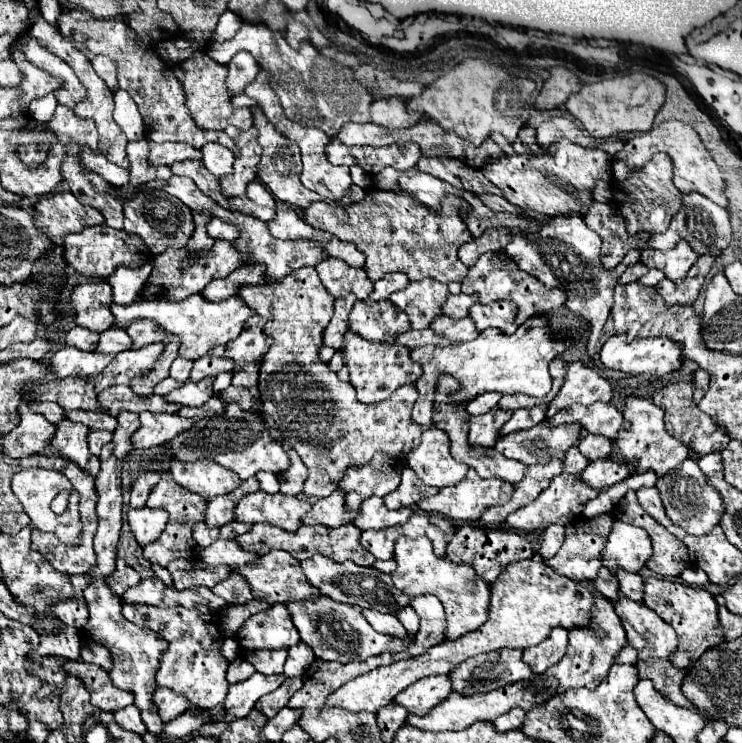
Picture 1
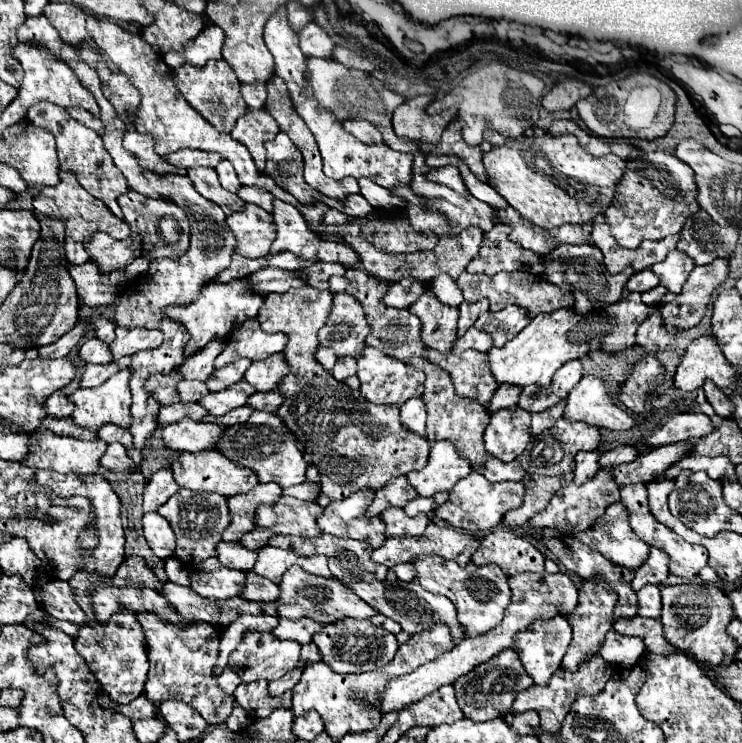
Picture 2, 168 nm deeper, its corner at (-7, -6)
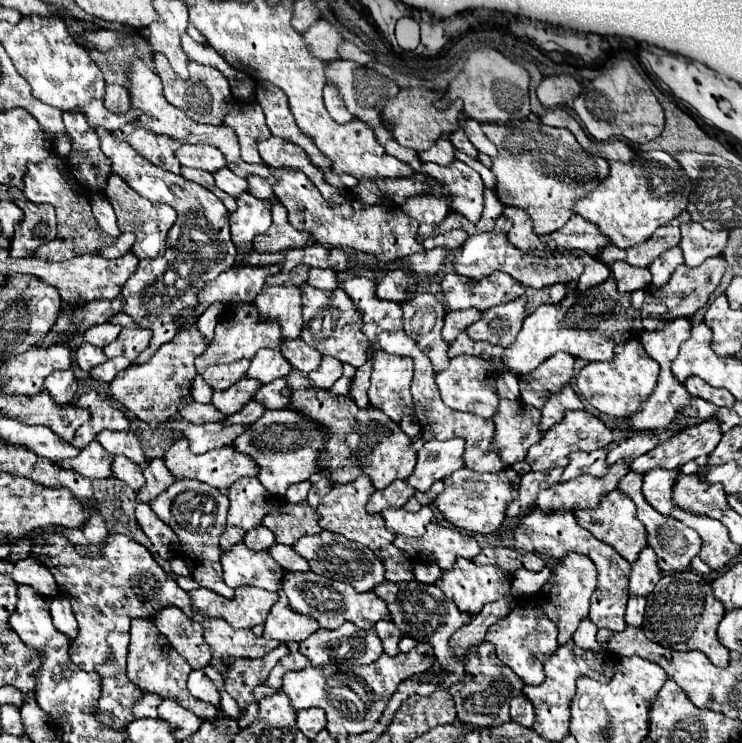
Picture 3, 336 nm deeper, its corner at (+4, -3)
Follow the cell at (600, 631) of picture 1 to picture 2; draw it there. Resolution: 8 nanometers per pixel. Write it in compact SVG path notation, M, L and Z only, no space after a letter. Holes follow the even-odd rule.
M598 575L594 581L582 581L580 587L578 587L578 605L574 607L572 615L568 615L568 623L572 627L572 643L562 659L562 667L564 669L570 669L570 671L576 671L578 669L578 663L584 661L588 655L596 655L598 649L600 649L600 643L604 641L604 635L612 629L612 611L614 611L614 605L618 601L618 593L608 587L604 583L604 579Z

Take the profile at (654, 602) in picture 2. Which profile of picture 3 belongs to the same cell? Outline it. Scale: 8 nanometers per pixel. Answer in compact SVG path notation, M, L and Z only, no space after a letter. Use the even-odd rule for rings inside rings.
M631 596L625 612L625 622L629 626L641 626L645 614L645 596Z

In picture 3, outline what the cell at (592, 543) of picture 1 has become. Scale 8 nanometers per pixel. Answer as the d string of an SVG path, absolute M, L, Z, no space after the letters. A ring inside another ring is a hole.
M609 492L599 508L595 510L581 510L581 512L575 512L575 518L577 518L577 524L585 530L589 530L597 540L601 540L603 544L611 546L613 550L617 550L629 564L637 560L639 552L647 546L647 540L645 540L645 528L643 524L633 516L635 512L635 504L623 494L623 492Z

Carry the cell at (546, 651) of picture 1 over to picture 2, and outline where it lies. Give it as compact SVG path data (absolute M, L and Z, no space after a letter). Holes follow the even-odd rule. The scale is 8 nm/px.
M556 615L554 619L538 619L538 623L532 623L528 631L520 631L520 635L516 635L516 643L512 645L512 651L520 655L526 673L534 679L536 685L548 685L552 673L562 665L562 657L570 641L572 641L572 631L566 617Z

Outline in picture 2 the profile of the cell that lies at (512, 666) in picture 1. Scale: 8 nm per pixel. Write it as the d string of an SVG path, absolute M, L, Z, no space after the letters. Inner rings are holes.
M508 649L508 651L500 651L500 655L492 657L490 661L478 665L472 673L460 677L454 683L456 689L456 699L460 703L460 709L464 711L464 715L472 721L488 721L488 719L496 719L496 717L504 717L512 711L512 701L516 699L516 695L524 689L528 689L532 685L532 677L524 671L518 655Z

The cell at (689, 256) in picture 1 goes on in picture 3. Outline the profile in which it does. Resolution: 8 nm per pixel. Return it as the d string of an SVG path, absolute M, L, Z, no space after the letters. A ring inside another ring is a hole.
M679 246L669 248L661 256L657 256L649 266L649 270L653 274L653 284L655 286L665 286L679 264L683 264L683 254L681 254Z

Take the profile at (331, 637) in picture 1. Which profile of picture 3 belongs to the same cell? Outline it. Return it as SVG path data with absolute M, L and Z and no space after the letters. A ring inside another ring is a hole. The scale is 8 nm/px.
M345 622L335 630L319 628L309 636L309 640L301 642L299 648L301 654L305 654L311 660L311 666L325 666L325 664L337 664L337 666L353 666L353 664L371 664L383 654L383 644L375 630L361 630L353 622Z

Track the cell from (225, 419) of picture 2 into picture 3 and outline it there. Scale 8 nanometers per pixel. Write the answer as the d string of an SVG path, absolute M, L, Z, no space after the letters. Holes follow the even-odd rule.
M251 400L251 402L247 402L239 412L225 416L225 420L223 420L221 424L243 424L243 426L247 426L247 424L251 424L253 420L257 420L257 416L261 416L263 410L265 410L265 408L261 408L261 404L257 404L257 402Z

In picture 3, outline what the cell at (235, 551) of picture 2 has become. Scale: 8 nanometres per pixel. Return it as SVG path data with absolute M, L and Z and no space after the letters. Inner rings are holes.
M241 542L221 554L223 580L231 588L257 586L271 592L279 590L283 568L271 560L267 552L253 552Z

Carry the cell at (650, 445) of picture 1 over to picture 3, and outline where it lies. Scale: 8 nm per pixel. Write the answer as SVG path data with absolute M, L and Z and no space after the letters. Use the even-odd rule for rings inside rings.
M627 340L615 348L615 358L603 364L587 364L577 376L577 388L599 410L609 416L627 418L645 400L645 392L653 392L659 376L659 364L645 352L639 340Z

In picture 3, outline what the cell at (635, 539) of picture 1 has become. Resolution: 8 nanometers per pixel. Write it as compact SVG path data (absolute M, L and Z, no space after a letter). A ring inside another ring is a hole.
M645 548L639 558L631 564L631 576L629 576L629 594L633 596L647 596L653 592L655 584L661 578L661 570L657 566L655 552L651 548Z

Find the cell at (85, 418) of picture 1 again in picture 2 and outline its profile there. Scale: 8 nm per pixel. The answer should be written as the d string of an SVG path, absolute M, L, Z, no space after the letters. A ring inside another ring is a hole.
M104 425L98 431L98 437L106 443L122 443L126 449L132 447L132 435L128 429L122 429L118 425Z

